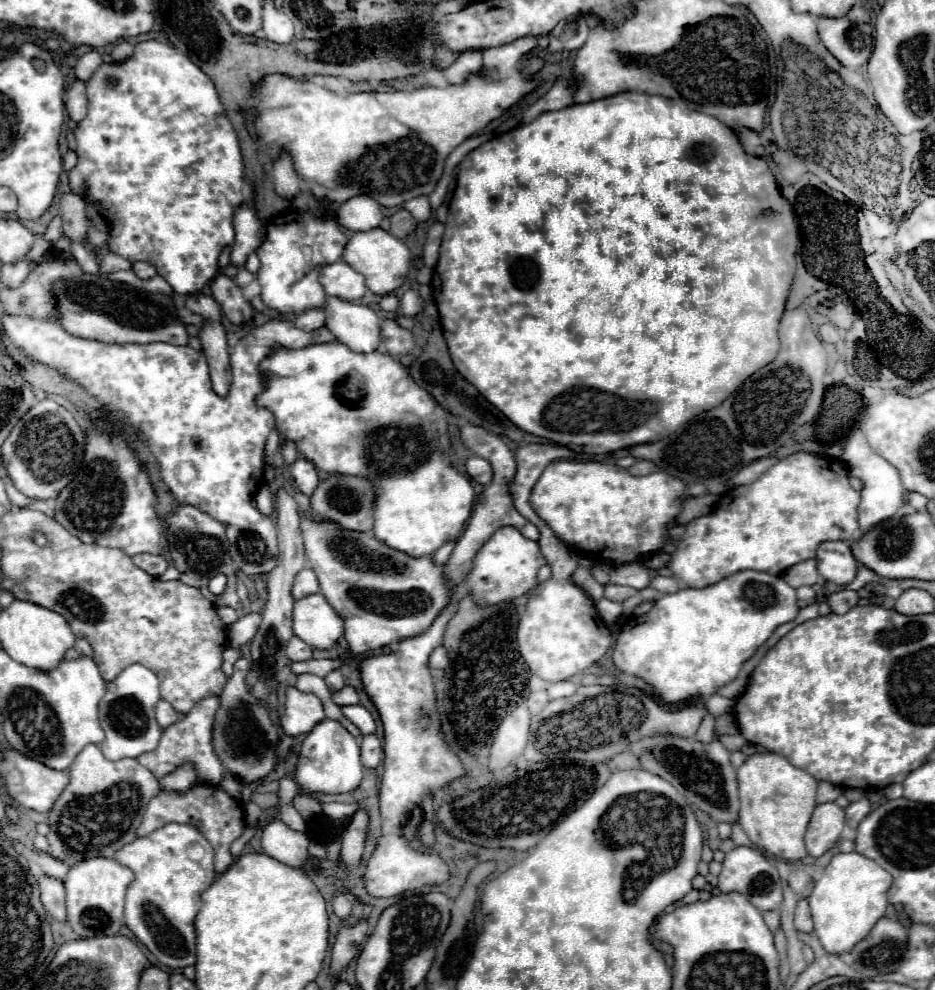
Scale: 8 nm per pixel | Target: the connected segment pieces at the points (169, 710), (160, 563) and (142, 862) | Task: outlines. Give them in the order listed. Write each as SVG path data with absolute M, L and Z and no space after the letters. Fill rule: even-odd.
M161 699L157 705L157 723L165 729L165 727L173 725L177 719L179 719L179 713L173 709L173 705Z
M149 553L135 555L135 557L133 557L133 563L135 563L137 567L141 567L143 571L147 571L149 575L153 575L153 577L161 577L161 575L165 573L167 565L169 565L165 557L161 557L161 555L149 555Z
M169 823L147 837L137 837L133 843L125 845L117 857L121 865L129 867L135 873L135 881L127 889L125 897L125 925L135 933L135 937L169 969L183 969L195 965L195 927L193 919L199 909L201 893L213 883L213 849L209 841L191 825Z

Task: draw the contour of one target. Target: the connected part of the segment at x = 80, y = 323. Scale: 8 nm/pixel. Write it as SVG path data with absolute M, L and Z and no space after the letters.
M83 273L71 279L59 279L53 285L57 297L57 323L71 335L117 343L117 345L147 345L147 343L169 343L169 345L187 345L189 335L185 325L179 321L175 311L173 295L149 293L145 289L135 289L127 283L103 279L99 275Z

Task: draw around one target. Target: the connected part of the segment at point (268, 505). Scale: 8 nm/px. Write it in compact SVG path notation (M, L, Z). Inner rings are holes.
M263 485L259 489L259 493L255 495L255 505L257 509L263 513L263 515L273 515L273 509L275 509L275 499L273 499L273 493L267 485Z

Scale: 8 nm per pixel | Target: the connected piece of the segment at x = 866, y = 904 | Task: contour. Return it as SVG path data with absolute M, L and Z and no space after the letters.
M851 851L837 853L827 865L823 877L815 883L813 893L807 897L811 915L815 921L815 935L819 937L827 953L847 953L851 951L867 933L873 929L875 921L885 915L887 891L893 877L875 861Z

